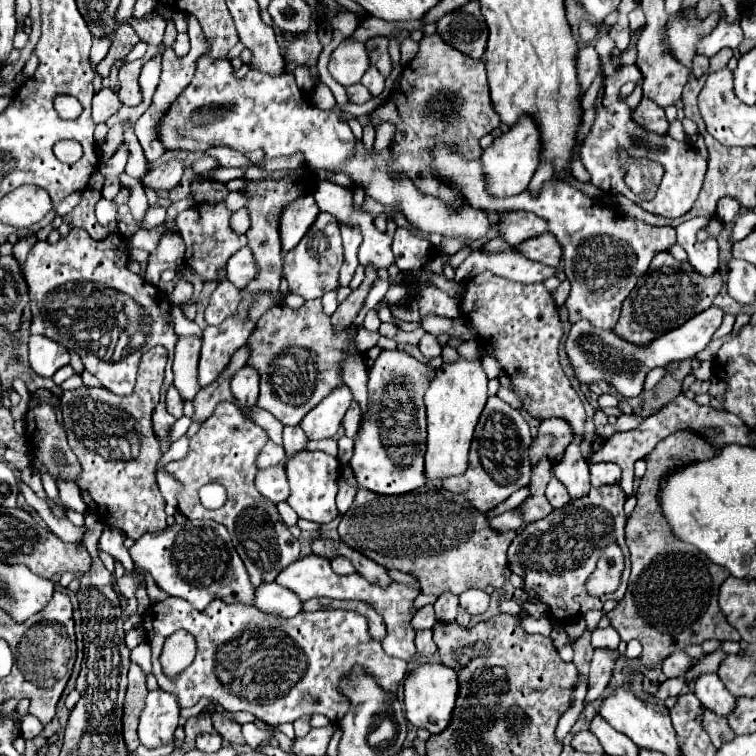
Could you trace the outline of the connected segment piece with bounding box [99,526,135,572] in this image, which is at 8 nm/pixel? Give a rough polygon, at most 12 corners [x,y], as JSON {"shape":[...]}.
{"shape":[[105,526],[99,548],[121,560],[131,572],[135,564],[123,546],[125,534],[119,528]]}

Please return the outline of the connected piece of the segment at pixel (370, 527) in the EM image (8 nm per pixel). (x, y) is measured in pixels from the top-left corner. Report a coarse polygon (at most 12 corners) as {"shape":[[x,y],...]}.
{"shape":[[427,484],[359,488],[341,540],[423,594],[503,586],[515,532]]}

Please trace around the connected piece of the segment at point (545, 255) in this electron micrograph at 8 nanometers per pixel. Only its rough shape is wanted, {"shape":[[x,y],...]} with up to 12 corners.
{"shape":[[551,232],[517,246],[529,260],[559,266],[561,246]]}

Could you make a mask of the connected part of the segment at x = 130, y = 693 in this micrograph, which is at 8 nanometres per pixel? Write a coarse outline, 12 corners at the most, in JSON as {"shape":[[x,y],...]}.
{"shape":[[129,668],[123,738],[129,752],[139,746],[137,724],[145,708],[145,674]]}

